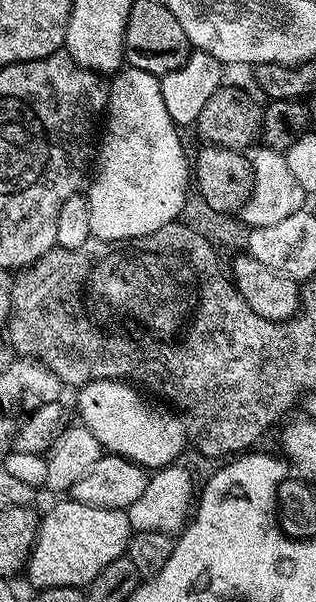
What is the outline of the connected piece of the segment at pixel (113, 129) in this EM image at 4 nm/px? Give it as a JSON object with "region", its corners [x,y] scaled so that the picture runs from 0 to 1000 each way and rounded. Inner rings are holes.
{"region":[[[399,108],[354,125],[351,135],[339,143],[339,168],[326,184],[326,209],[332,203],[332,218],[320,223],[320,244],[307,249],[307,291],[297,292],[294,304],[282,309],[282,379],[275,379],[278,387],[291,394],[329,402],[465,392],[478,385],[516,379],[532,369],[563,367],[570,355],[560,354],[585,342],[585,307],[601,307],[604,302],[604,282],[592,274],[592,262],[585,269],[585,249],[573,244],[570,226],[560,224],[566,221],[563,211],[541,199],[541,193],[528,186],[528,173],[516,173],[506,128],[478,120],[453,120],[440,113]]]}

